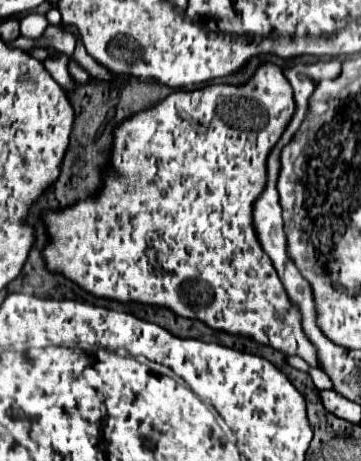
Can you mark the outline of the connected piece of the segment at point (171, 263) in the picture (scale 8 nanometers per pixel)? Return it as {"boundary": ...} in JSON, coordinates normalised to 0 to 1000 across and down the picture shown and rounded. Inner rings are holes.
{"boundary":[[[731,137],[709,163],[670,189],[648,184],[582,184],[548,197],[526,202],[476,202],[465,206],[443,228],[388,241],[371,254],[349,258],[332,275],[316,284],[316,336],[310,336],[310,367],[288,384],[288,406],[277,419],[255,432],[216,436],[211,445],[177,453],[177,458],[127,458],[122,479],[139,505],[144,527],[122,540],[122,562],[139,588],[161,588],[177,601],[216,614],[233,631],[266,640],[266,644],[299,644],[321,653],[388,653],[388,657],[421,657],[476,670],[488,683],[515,692],[554,692],[587,714],[615,714],[632,722],[665,722],[693,727],[704,740],[748,748],[781,766],[814,766],[848,779],[864,796],[875,796],[875,753],[864,753],[864,740],[848,735],[837,705],[831,705],[831,675],[820,675],[820,662],[798,653],[798,640],[787,631],[787,618],[776,614],[765,584],[753,579],[753,566],[720,536],[720,523],[709,518],[709,501],[698,492],[698,440],[720,427],[720,414],[731,414],[731,354],[742,345],[742,328],[776,306],[776,293],[787,289],[787,275],[809,262],[809,249],[820,241],[809,189],[787,158],[753,141]]]}

